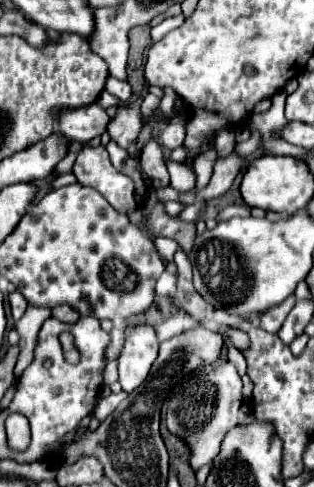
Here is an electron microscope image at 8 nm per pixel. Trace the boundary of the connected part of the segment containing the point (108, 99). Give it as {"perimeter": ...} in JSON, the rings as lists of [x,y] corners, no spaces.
{"perimeter":[[[103,90],[101,92],[97,102],[104,109],[107,109],[111,106],[116,106],[116,107],[120,107],[120,108],[127,107],[127,103],[120,101],[115,96],[112,96],[111,94],[109,94],[106,90]]]}

